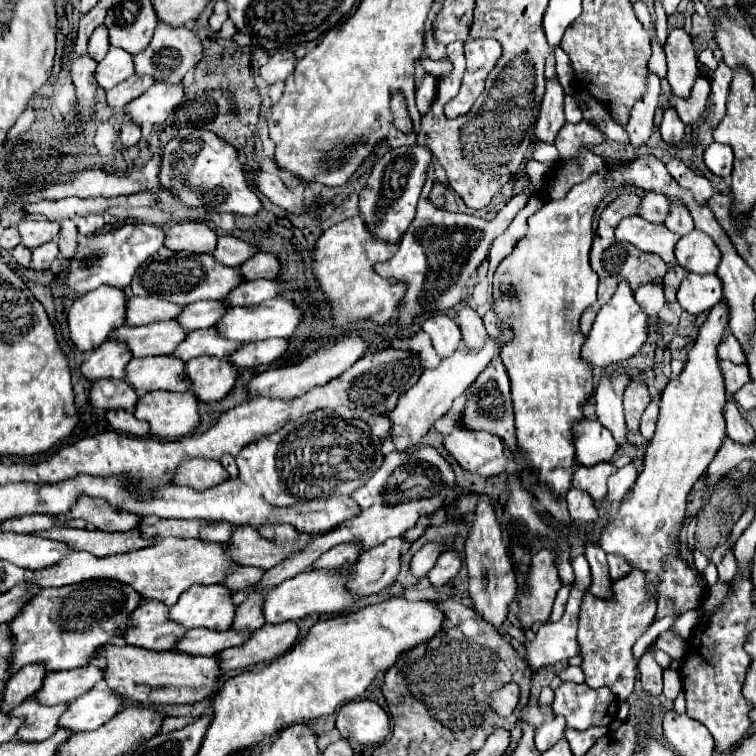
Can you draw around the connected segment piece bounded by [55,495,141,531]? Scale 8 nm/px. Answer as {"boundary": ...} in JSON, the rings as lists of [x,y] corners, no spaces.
{"boundary":[[[81,495],[81,499],[77,499],[75,507],[71,507],[69,513],[55,515],[55,519],[59,523],[67,523],[73,519],[85,519],[101,531],[131,531],[141,521],[141,517],[135,513],[119,511],[109,501],[93,499],[87,495]]]}

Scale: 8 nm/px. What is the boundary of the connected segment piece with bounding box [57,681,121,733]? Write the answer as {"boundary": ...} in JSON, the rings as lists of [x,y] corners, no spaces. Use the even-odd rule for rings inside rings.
{"boundary":[[[99,681],[91,691],[69,703],[65,713],[59,717],[57,727],[69,729],[73,733],[79,731],[95,731],[103,723],[107,723],[121,707],[121,697],[107,689],[103,681]]]}

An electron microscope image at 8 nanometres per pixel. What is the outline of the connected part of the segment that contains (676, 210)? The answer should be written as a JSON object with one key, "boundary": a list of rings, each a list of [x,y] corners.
{"boundary":[[[671,205],[671,213],[669,219],[665,221],[665,227],[677,235],[687,235],[689,231],[693,231],[693,219],[689,211],[685,211],[685,207]]]}

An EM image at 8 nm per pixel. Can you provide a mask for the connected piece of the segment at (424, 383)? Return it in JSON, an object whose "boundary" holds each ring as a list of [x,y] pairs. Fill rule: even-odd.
{"boundary":[[[499,331],[499,339],[493,341],[493,339],[487,339],[485,347],[479,351],[479,353],[471,353],[465,345],[461,345],[461,349],[457,349],[449,359],[443,359],[441,365],[437,369],[431,369],[431,371],[425,371],[419,381],[409,389],[405,391],[399,401],[397,401],[397,407],[387,413],[387,419],[391,421],[391,431],[389,431],[389,437],[393,439],[395,443],[395,449],[397,451],[407,451],[409,447],[417,445],[421,441],[423,435],[427,435],[427,431],[433,427],[433,423],[443,417],[449,409],[451,409],[451,403],[465,393],[465,389],[469,387],[469,383],[473,383],[477,379],[477,375],[489,365],[491,357],[495,353],[499,353],[501,349],[501,343],[509,341],[511,339],[511,333],[509,331]]]}

